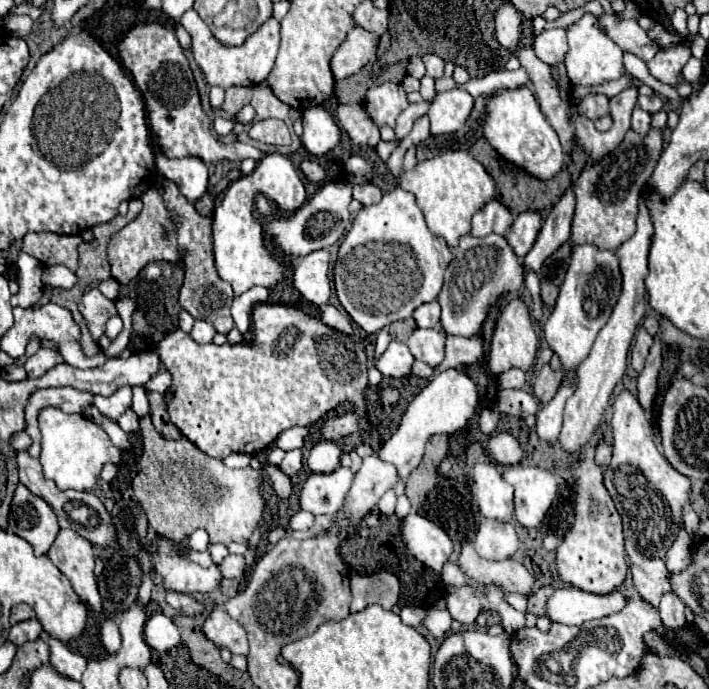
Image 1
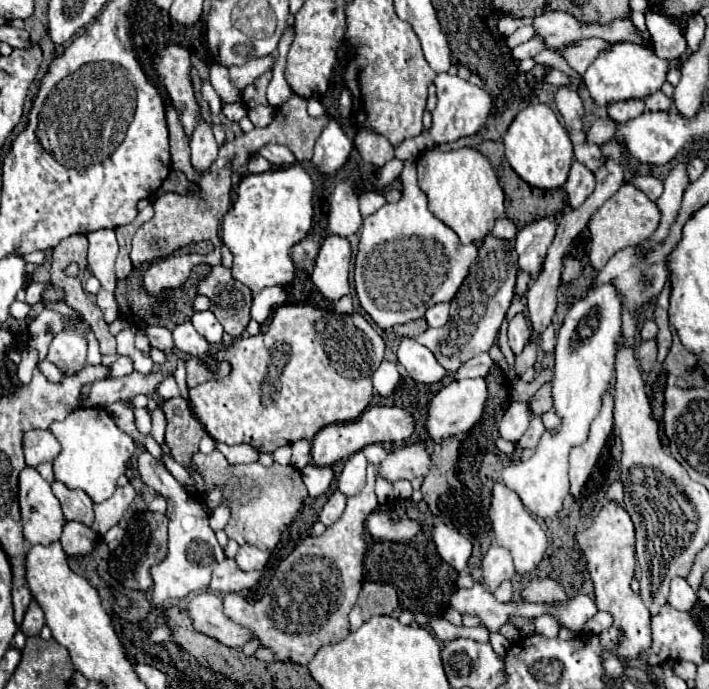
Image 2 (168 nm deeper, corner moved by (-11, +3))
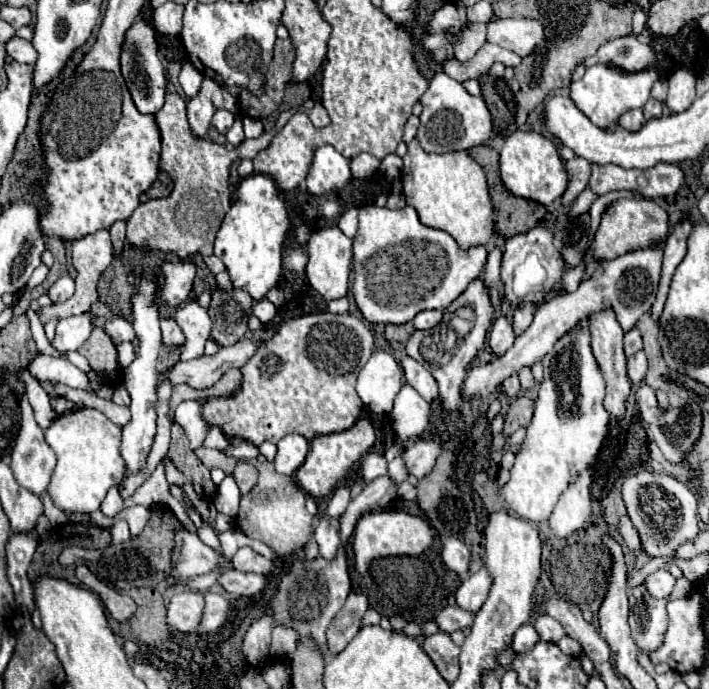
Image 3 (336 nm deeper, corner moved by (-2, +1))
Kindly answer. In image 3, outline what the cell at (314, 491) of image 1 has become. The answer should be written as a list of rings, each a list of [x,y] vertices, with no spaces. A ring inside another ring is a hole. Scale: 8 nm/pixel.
[[[320,520],[314,530],[314,540],[318,542],[320,556],[326,560],[334,560],[338,546],[340,546],[340,536],[338,536],[334,524],[328,520]]]

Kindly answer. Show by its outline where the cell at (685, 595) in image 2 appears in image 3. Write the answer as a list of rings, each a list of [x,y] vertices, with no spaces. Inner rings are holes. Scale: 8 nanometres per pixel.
[[[656,570],[650,576],[646,576],[646,580],[644,580],[644,586],[652,598],[668,598],[674,584],[676,584],[676,580],[668,570]]]

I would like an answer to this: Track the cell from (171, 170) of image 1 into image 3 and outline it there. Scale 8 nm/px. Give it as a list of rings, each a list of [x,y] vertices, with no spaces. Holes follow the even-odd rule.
[[[204,78],[198,94],[186,102],[186,110],[188,110],[188,122],[190,122],[192,132],[196,136],[204,138],[210,128],[210,120],[212,120],[214,112],[228,110],[228,112],[236,114],[238,100],[226,88],[218,86],[212,78]]]

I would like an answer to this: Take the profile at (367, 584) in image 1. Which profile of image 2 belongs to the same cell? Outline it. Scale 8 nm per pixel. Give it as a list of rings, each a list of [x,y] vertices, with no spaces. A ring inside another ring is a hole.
[[[365,582],[359,594],[359,600],[349,616],[351,630],[359,628],[359,624],[363,624],[375,614],[391,614],[397,608],[397,604],[399,604],[397,590],[391,584]]]

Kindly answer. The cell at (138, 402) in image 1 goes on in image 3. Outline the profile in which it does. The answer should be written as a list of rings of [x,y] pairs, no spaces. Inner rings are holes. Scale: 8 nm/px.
[[[122,342],[118,344],[118,364],[124,370],[126,366],[130,366],[130,362],[134,360],[134,346],[130,342]]]

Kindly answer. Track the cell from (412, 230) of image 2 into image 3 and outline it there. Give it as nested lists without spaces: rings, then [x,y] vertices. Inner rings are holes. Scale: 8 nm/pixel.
[[[378,206],[360,208],[360,228],[354,238],[354,298],[368,322],[382,324],[406,324],[422,310],[446,310],[472,280],[482,276],[486,266],[488,250],[484,246],[476,246],[470,250],[462,250],[456,240],[436,228],[428,228],[418,220],[418,214],[412,206],[402,210],[388,210]]]

